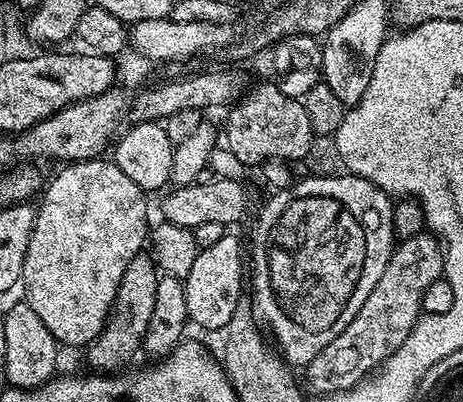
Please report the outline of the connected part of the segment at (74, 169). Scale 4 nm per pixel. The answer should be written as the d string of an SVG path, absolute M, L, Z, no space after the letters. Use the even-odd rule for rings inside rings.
M113 160L75 161L59 169L62 170L51 181L49 178L48 184L37 202L34 226L28 241L28 255L24 257L24 271L20 285L23 290L26 288L25 304L30 305L32 311L36 311L36 315L43 321L44 327L48 327L48 331L52 331L52 335L58 340L59 346L82 345L81 347L88 347L102 334L102 329L106 326L106 321L110 317L110 308L114 305L117 292L120 291L120 279L124 279L124 271L128 268L128 263L132 263L135 255L143 252L144 246L147 244L146 201L142 198L145 197L144 190L136 187L136 183L132 183L132 179L128 179L128 175L124 175L124 171L120 171L120 167L116 167Z

